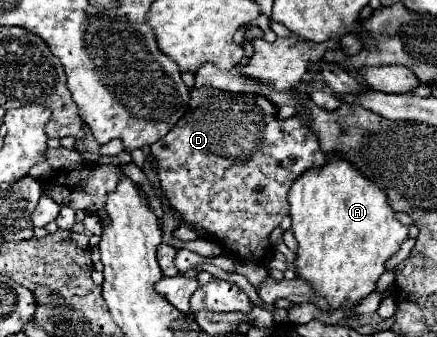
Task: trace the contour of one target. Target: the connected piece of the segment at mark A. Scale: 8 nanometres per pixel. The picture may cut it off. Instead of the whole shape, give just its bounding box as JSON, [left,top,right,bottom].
[288,152,408,308]

